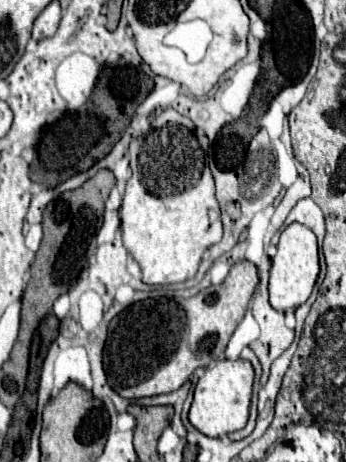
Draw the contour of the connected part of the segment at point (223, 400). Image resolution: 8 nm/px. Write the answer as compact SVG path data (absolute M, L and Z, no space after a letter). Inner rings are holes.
M216 359L198 379L194 389L194 401L188 413L190 423L208 437L224 437L232 431L244 429L248 423L248 409L252 399L252 383L254 383L254 369L250 361L244 359Z

